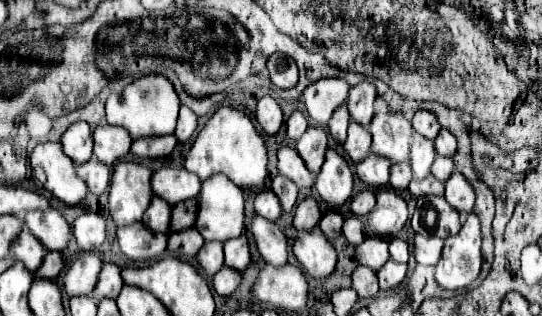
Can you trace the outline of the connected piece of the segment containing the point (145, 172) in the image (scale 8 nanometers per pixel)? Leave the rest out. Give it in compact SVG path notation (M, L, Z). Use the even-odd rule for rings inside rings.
M122 160L114 166L108 208L116 226L128 226L142 220L146 206L150 206L154 198L150 178L152 168L140 162Z

